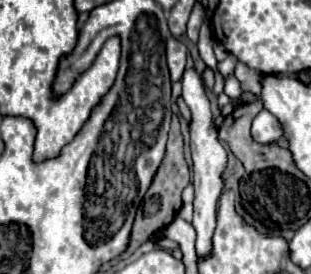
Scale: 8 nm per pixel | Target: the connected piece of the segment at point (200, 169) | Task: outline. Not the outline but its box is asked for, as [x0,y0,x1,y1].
[183,68,227,256]

